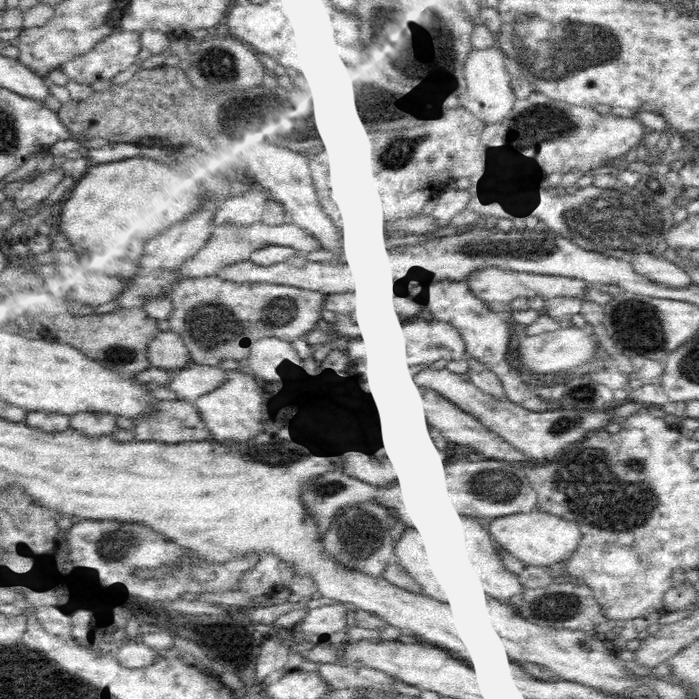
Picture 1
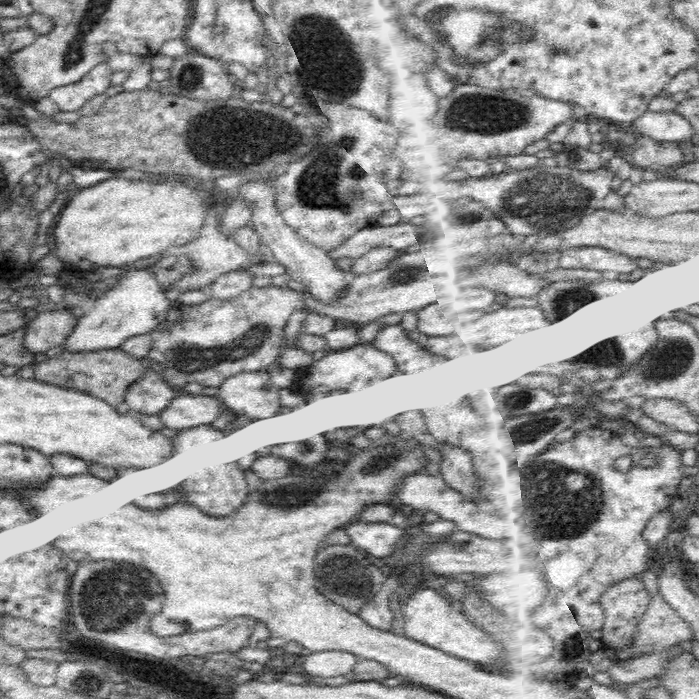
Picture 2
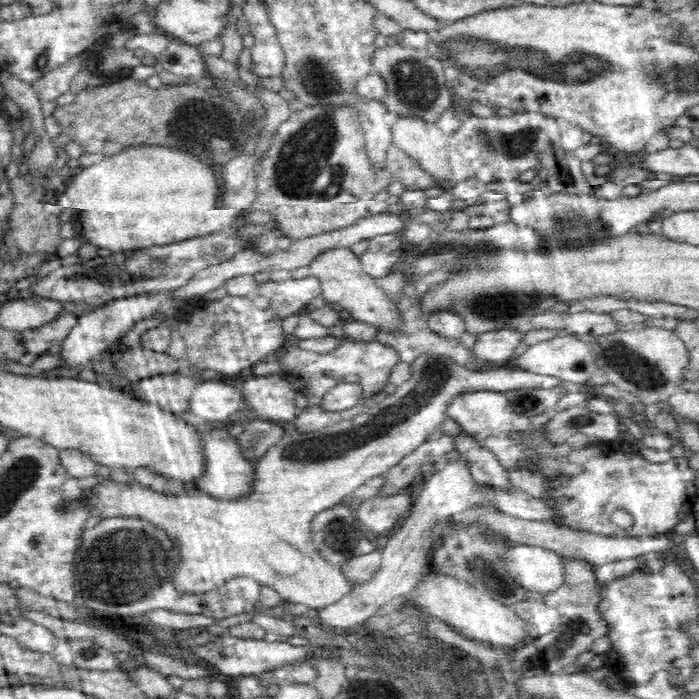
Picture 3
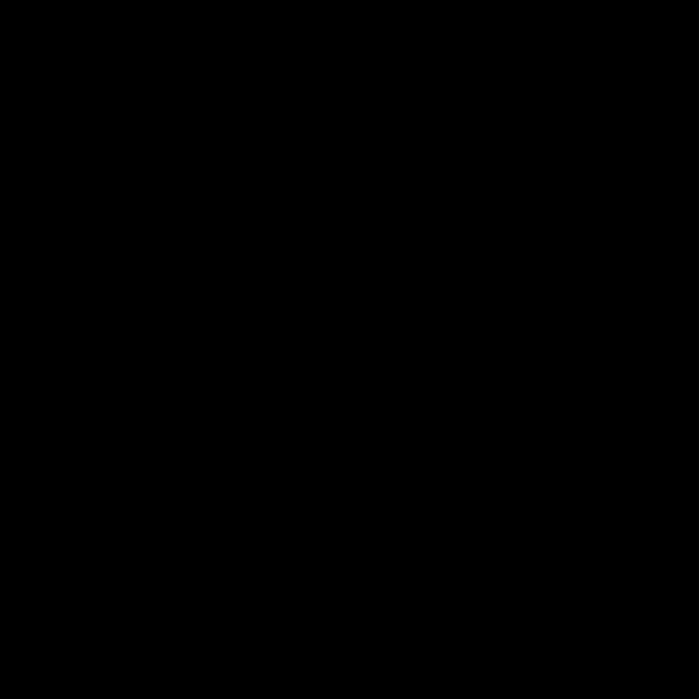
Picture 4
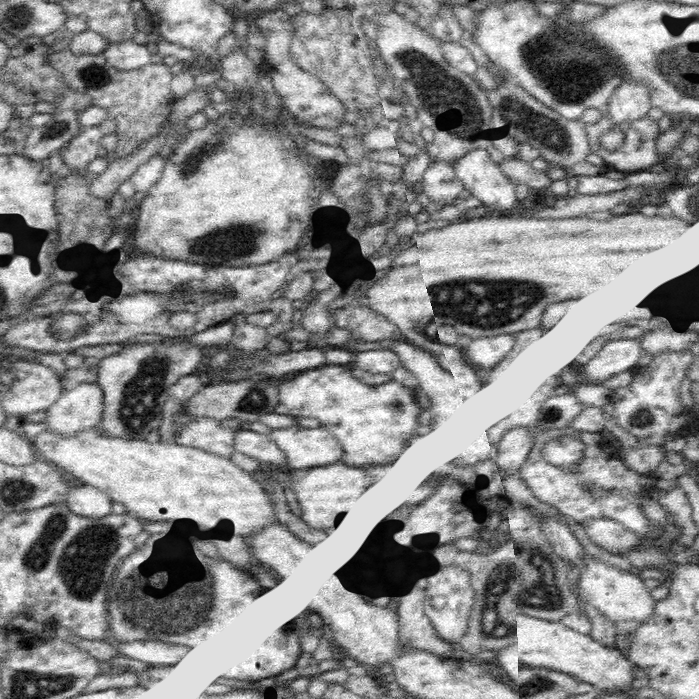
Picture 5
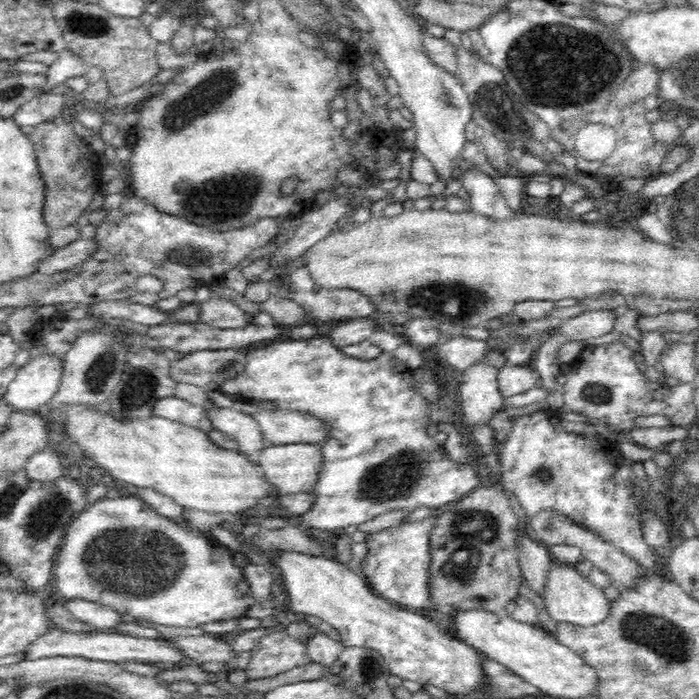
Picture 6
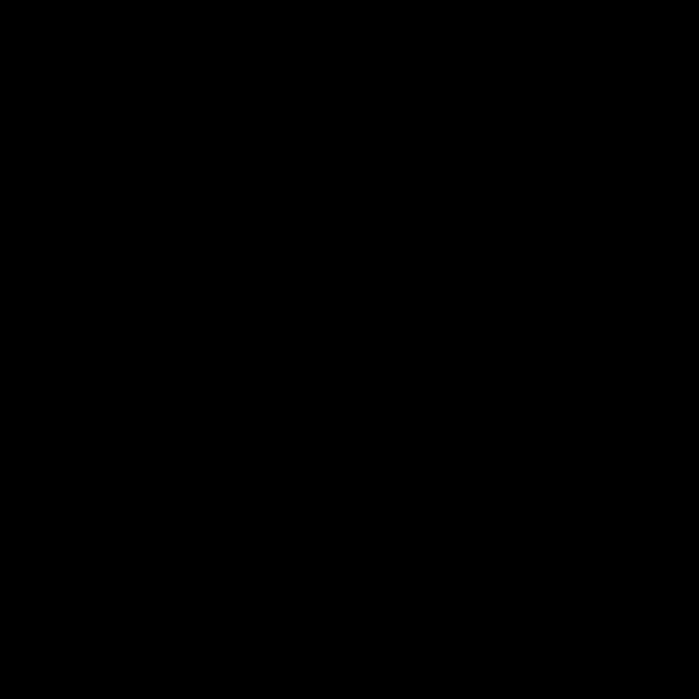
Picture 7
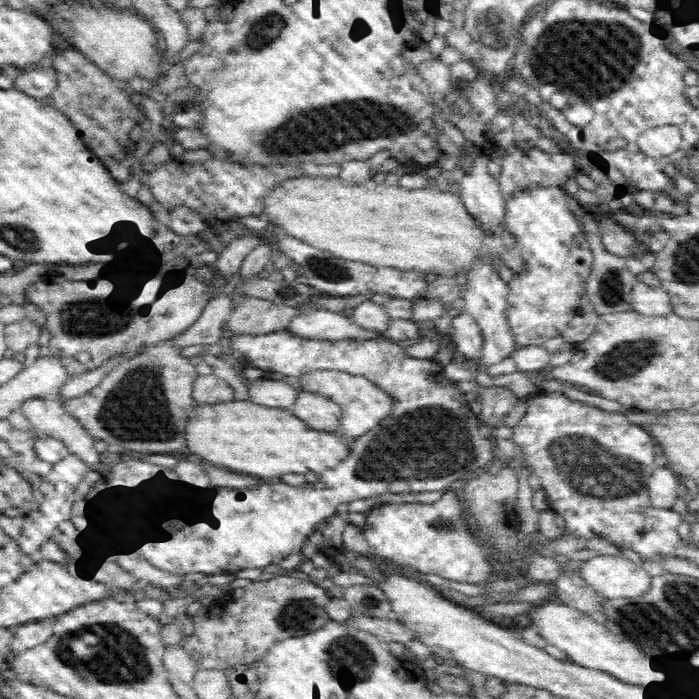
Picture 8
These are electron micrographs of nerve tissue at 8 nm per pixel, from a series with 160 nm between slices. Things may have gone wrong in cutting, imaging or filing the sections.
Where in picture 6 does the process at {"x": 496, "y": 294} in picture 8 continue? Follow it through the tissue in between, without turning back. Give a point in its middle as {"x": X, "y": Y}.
{"x": 481, "y": 399}

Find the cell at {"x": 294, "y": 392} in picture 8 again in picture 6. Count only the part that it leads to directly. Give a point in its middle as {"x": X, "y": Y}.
{"x": 230, "y": 421}

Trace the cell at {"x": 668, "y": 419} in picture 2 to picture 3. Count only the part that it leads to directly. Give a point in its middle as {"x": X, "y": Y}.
{"x": 690, "y": 405}

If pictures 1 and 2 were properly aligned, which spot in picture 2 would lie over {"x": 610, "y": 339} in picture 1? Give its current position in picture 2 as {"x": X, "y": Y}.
{"x": 539, "y": 317}

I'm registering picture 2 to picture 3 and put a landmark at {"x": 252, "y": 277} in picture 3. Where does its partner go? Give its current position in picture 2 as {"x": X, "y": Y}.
{"x": 242, "y": 286}

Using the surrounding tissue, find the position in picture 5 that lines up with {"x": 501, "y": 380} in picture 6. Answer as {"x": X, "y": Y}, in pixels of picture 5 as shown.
{"x": 544, "y": 408}

